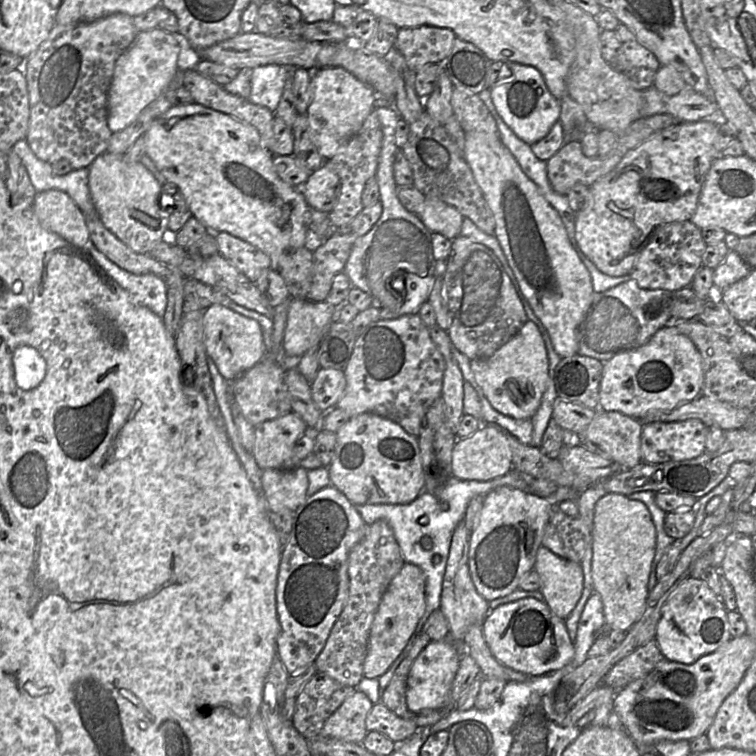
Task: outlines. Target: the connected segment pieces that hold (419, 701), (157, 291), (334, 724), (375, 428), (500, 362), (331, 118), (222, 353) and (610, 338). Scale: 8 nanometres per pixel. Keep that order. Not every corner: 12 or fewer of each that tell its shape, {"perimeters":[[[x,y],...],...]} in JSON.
{"perimeters":[[[429,641],[407,677],[411,713],[444,710],[466,652]],[[92,242],[88,251],[136,303],[163,318],[167,286],[155,274],[133,274]],[[356,690],[326,720],[319,736],[360,744],[373,707]],[[372,413],[337,432],[330,485],[353,505],[424,491],[418,438]],[[527,320],[470,369],[496,411],[532,419],[547,350]],[[343,67],[312,71],[306,114],[324,160],[361,129],[376,91]],[[204,311],[206,354],[227,381],[266,356],[259,323]],[[633,279],[594,292],[577,354],[605,362],[674,320],[671,293]]]}

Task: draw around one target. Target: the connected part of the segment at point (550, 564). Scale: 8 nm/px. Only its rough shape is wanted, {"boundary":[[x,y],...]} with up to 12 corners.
{"boundary":[[541,545],[539,591],[565,620],[582,594],[581,564]]}

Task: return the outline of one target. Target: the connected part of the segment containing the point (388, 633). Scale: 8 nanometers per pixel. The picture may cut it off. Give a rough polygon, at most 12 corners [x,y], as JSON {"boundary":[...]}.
{"boundary":[[406,562],[371,625],[364,677],[381,677],[425,610],[426,578]]}

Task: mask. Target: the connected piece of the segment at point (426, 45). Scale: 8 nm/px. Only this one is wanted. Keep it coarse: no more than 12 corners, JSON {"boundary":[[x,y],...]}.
{"boundary":[[429,25],[401,28],[394,48],[417,72],[442,64],[456,35]]}

